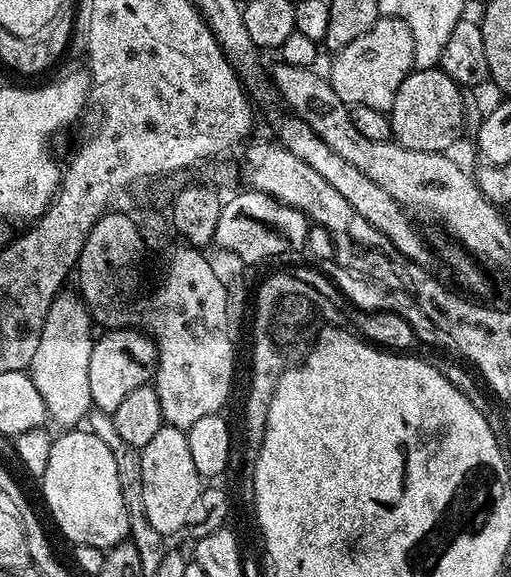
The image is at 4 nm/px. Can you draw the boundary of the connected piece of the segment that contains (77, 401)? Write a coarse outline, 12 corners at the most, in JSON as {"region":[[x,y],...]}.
{"region":[[60,293],[28,374],[49,422],[74,429],[94,407],[90,310]]}

